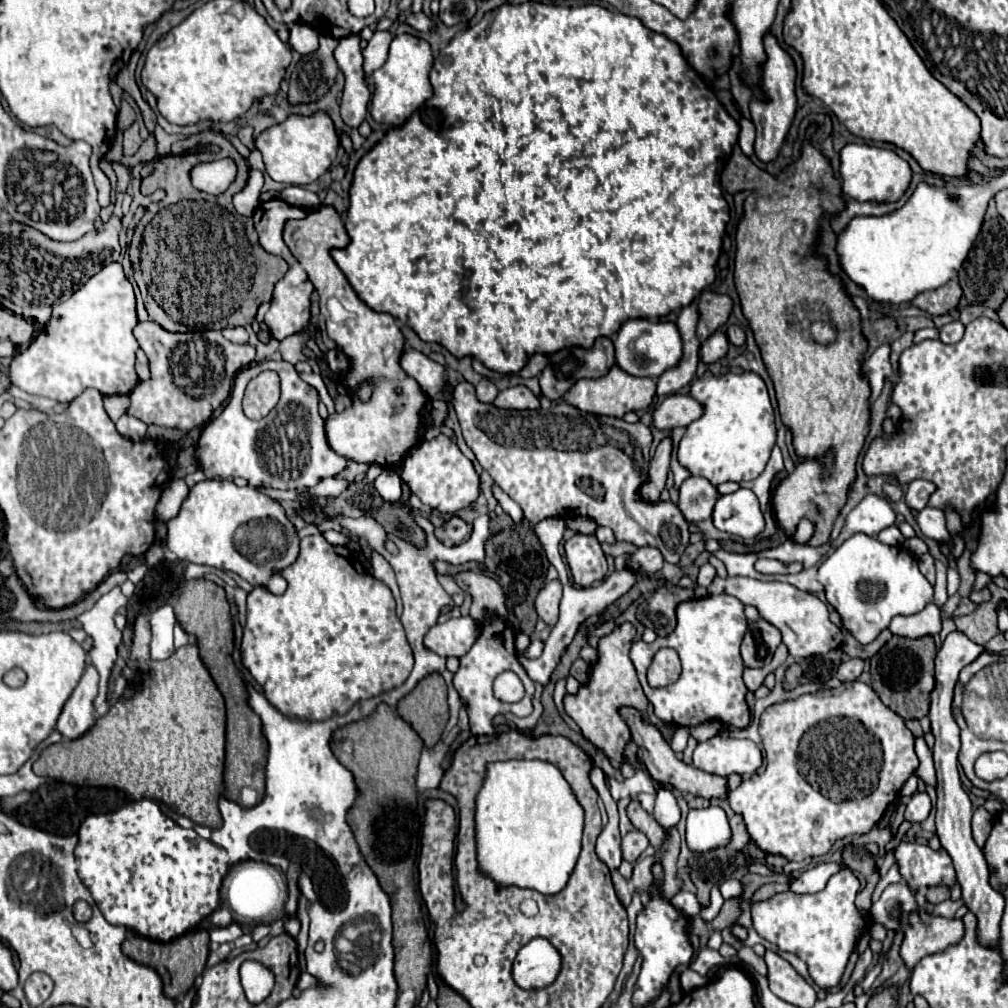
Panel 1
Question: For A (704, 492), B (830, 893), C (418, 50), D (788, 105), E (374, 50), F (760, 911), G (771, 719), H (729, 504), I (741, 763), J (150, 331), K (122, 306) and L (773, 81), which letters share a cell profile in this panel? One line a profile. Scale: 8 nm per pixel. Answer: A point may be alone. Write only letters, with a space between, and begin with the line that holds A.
A
B F
C
D L
E
G
H
I
J
K

